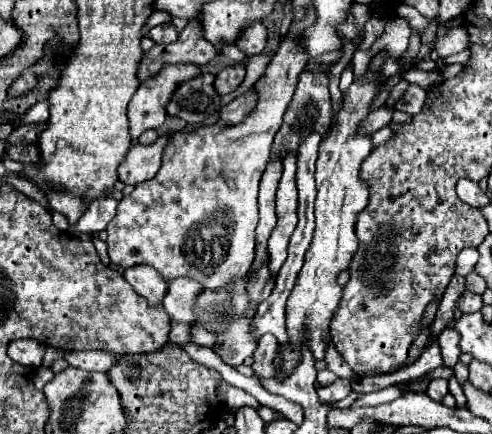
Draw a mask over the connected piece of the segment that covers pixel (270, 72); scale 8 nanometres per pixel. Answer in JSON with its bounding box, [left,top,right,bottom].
[107,16,315,290]

